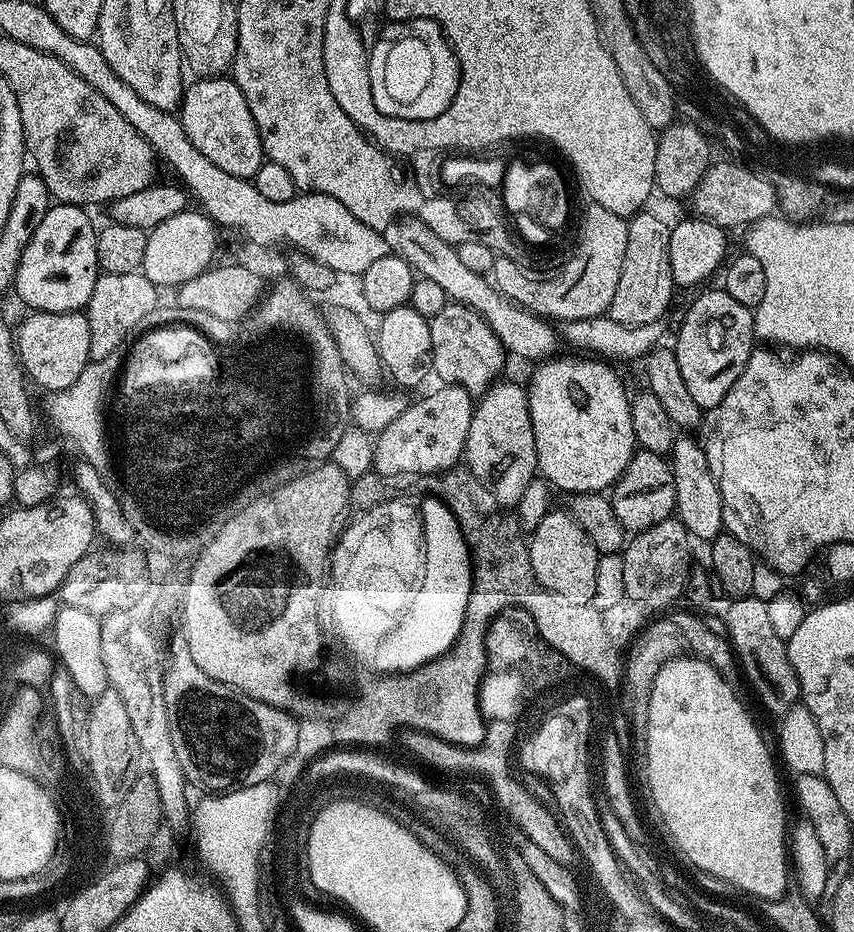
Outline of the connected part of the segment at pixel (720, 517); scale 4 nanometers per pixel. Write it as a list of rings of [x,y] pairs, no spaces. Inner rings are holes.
[[[677,435],[672,443],[670,463],[674,474],[674,490],[676,491],[675,519],[684,523],[689,537],[696,536],[704,542],[711,542],[714,537],[721,535],[724,528],[724,503],[716,485],[714,474],[710,470],[710,462],[706,458],[703,447],[691,440],[691,435]]]

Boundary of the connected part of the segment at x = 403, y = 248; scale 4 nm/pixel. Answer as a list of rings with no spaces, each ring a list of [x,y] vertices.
[[[409,214],[395,225],[395,232],[395,251],[412,267],[413,273],[442,286],[449,301],[473,308],[479,316],[483,316],[490,330],[494,330],[494,334],[502,342],[505,353],[512,355],[513,352],[524,360],[543,362],[557,351],[555,348],[558,345],[558,332],[547,319],[529,312],[515,300],[508,299],[487,275],[474,274],[474,270],[469,270],[462,258],[458,258],[457,245],[447,244],[438,238],[426,222]]]

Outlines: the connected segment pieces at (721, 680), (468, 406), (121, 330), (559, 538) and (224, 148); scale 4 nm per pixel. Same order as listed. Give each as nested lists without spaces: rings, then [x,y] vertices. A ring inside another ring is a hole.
[[[693,654],[680,655],[675,660],[667,660],[660,667],[652,683],[652,693],[648,699],[648,788],[652,791],[655,811],[666,822],[670,834],[674,834],[674,842],[684,847],[690,862],[704,873],[716,876],[718,880],[735,886],[741,893],[750,897],[766,900],[779,900],[789,891],[788,885],[788,852],[784,849],[784,800],[780,797],[780,780],[776,777],[776,768],[772,765],[772,756],[756,729],[750,713],[744,709],[742,701],[727,679],[720,675],[719,670],[707,660]]]
[[[440,386],[437,392],[422,397],[417,404],[416,401],[409,403],[408,409],[398,418],[394,418],[394,422],[390,422],[390,426],[386,426],[386,430],[382,430],[375,437],[372,450],[372,463],[375,471],[381,477],[383,477],[382,475],[396,476],[399,472],[430,475],[455,467],[456,464],[461,463],[466,438],[470,434],[470,418],[473,407],[474,397],[465,388],[455,386]]]
[[[101,274],[96,278],[96,285],[94,286],[94,294],[90,294],[90,302],[86,309],[86,315],[90,328],[90,357],[92,360],[101,360],[106,358],[106,354],[110,354],[116,348],[121,347],[125,342],[124,339],[129,339],[132,336],[132,328],[136,322],[144,314],[154,310],[158,305],[157,285],[152,284],[142,274],[133,274],[131,276],[109,276]]]
[[[550,510],[542,518],[538,526],[530,532],[528,553],[530,566],[538,582],[546,586],[546,590],[554,590],[554,594],[562,594],[562,598],[570,602],[591,604],[601,553],[597,552],[582,526],[578,526],[578,522],[567,511]]]
[[[227,75],[196,78],[193,81],[185,87],[184,99],[178,109],[186,138],[190,138],[190,142],[194,142],[194,146],[198,146],[198,150],[214,162],[214,166],[226,170],[226,174],[251,180],[263,166],[266,157],[254,114],[250,114],[250,106],[246,106],[242,90],[238,90],[236,81]]]

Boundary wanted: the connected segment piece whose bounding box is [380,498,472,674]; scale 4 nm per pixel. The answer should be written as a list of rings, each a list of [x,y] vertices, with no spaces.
[[[424,498],[419,502],[418,527],[428,531],[428,576],[424,576],[424,584],[444,584],[444,608],[440,608],[432,596],[412,604],[412,612],[408,612],[404,628],[400,628],[400,632],[392,636],[392,644],[380,652],[384,674],[407,673],[443,655],[462,630],[466,602],[472,589],[472,557],[455,514],[446,507],[443,500]]]

